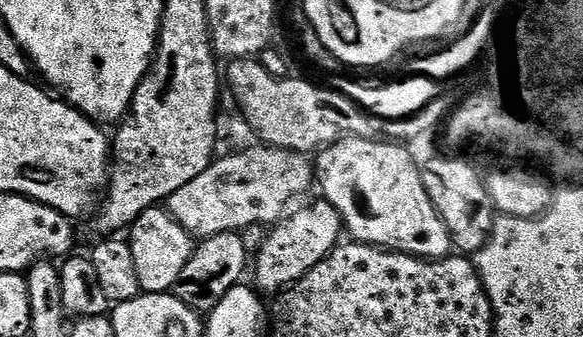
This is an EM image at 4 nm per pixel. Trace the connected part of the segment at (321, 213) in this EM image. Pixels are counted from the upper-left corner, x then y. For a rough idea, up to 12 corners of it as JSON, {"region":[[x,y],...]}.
{"region":[[318,201],[272,226],[255,257],[277,295],[332,253],[341,216]]}

